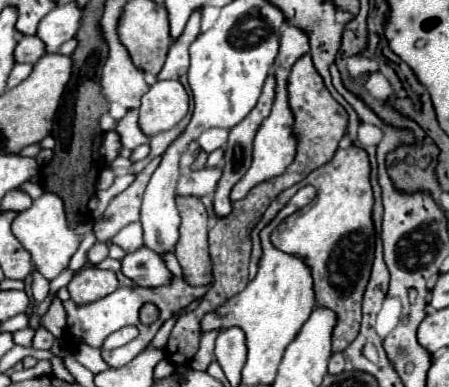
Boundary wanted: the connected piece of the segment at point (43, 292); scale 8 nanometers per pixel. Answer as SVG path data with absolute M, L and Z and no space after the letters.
M33 270L33 282L31 282L31 288L33 288L33 298L35 298L35 304L43 302L49 294L49 280L45 276L41 276L37 270Z

